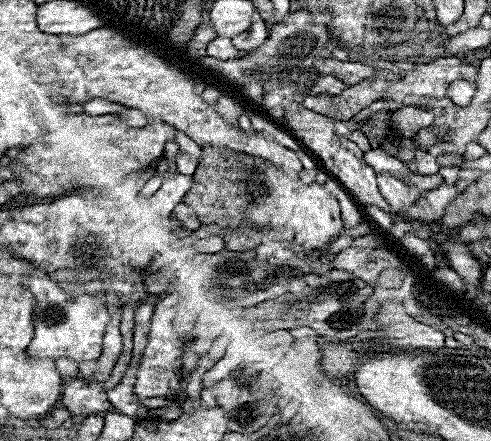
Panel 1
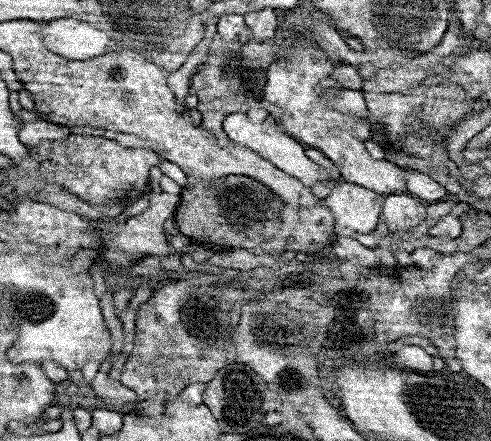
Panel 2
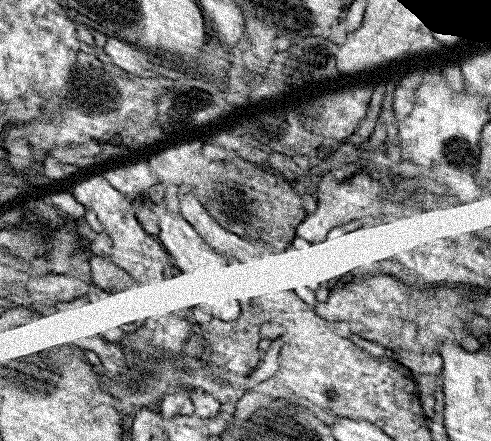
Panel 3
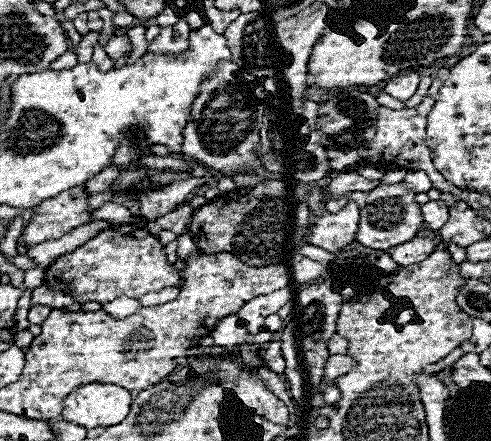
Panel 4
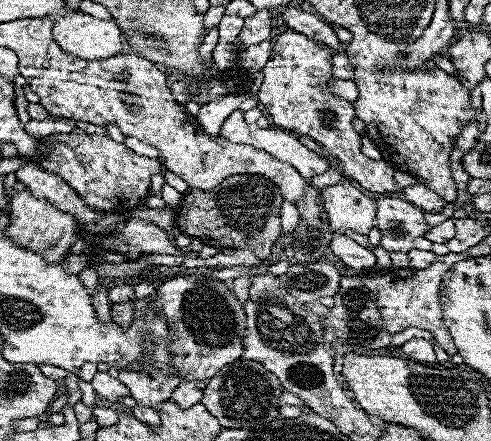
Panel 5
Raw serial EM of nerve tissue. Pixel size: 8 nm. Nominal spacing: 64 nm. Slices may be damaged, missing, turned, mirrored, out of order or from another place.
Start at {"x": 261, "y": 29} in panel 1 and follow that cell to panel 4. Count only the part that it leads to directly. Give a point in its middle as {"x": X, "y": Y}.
{"x": 179, "y": 423}

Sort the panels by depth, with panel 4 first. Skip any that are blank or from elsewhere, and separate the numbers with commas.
4, 5, 2, 3, 1

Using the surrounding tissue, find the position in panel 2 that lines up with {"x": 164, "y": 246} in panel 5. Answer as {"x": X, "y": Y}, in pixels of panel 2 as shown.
{"x": 161, "y": 247}

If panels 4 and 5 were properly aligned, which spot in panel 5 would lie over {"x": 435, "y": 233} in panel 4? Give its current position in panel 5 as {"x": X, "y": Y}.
{"x": 447, "y": 218}

